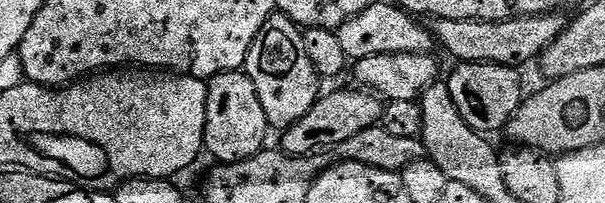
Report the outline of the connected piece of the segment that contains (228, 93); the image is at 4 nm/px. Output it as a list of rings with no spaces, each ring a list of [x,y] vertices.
[[[242,70],[219,74],[208,81],[208,86],[204,151],[210,152],[217,164],[243,162],[262,151],[271,129],[267,114],[263,114],[263,102],[255,94],[255,82]]]

